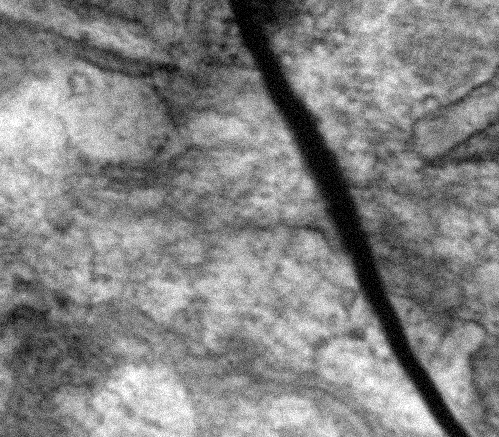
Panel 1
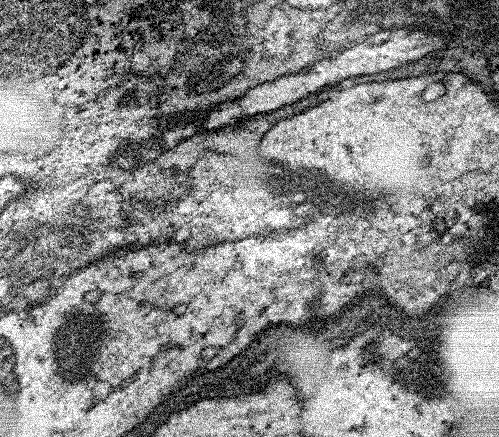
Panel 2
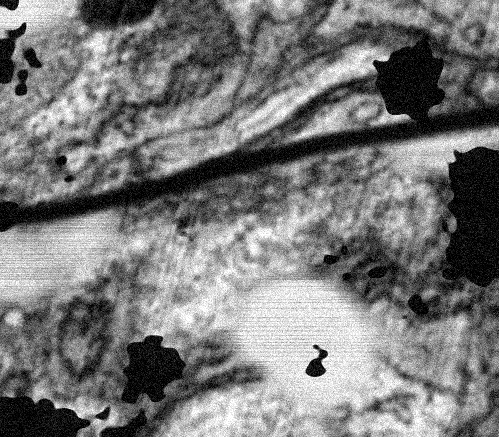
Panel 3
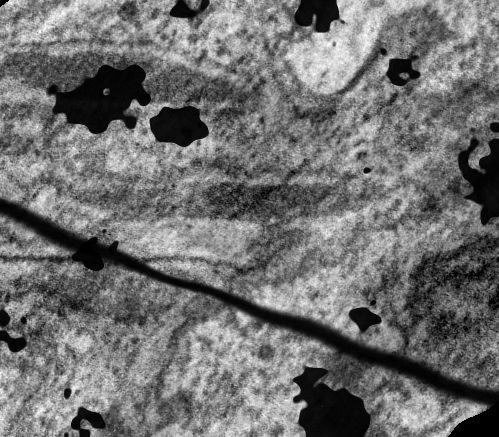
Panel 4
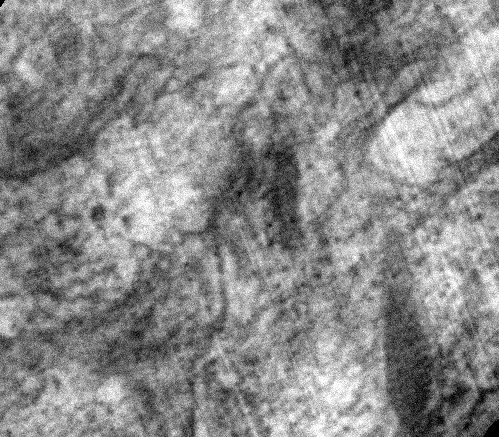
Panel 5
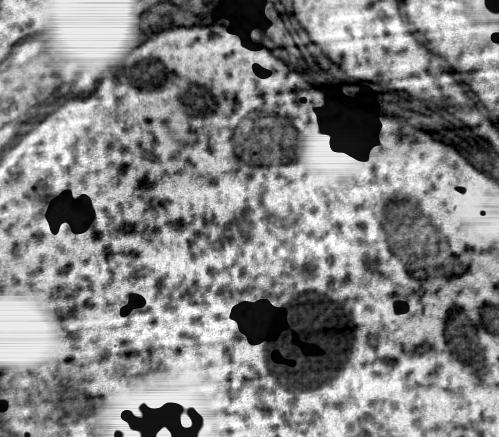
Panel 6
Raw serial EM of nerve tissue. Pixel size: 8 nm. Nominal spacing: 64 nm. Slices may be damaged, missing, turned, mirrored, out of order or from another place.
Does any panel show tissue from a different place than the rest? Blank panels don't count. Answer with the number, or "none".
6

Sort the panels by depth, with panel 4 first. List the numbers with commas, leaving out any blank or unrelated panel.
4, 5, 1, 2, 3

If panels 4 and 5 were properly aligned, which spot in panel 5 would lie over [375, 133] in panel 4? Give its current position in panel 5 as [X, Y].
[342, 85]

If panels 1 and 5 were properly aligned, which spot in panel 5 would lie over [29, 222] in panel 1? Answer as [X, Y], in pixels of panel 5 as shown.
[371, 30]

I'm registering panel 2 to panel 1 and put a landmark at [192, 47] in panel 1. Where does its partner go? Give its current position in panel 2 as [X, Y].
[322, 55]

